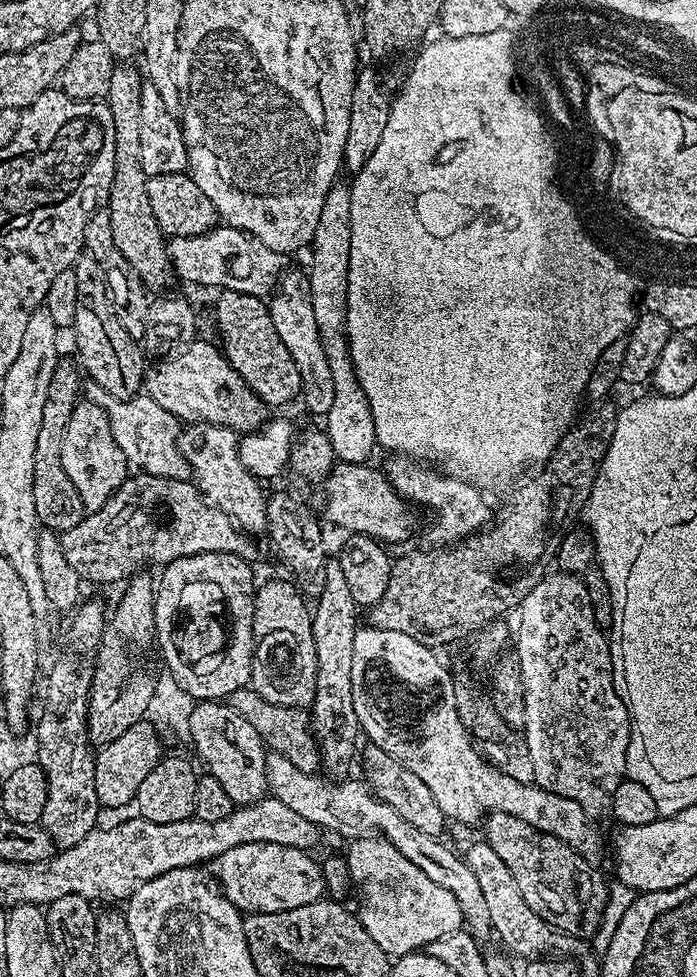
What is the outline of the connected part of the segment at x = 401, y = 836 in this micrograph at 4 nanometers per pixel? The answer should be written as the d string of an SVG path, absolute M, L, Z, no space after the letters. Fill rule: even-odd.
M269 751L266 758L266 778L268 791L275 800L290 806L290 810L302 814L302 818L314 822L321 830L333 828L338 835L347 838L369 834L386 837L391 844L398 846L398 850L402 850L402 854L406 854L406 858L410 858L410 862L414 862L414 866L418 866L418 870L422 870L422 874L427 874L431 880L438 882L438 886L454 894L464 919L463 927L473 939L484 942L487 936L493 935L486 898L478 886L478 878L474 878L463 855L459 851L451 852L440 836L422 834L422 830L406 822L406 818L402 818L394 806L386 806L386 802L379 800L363 779L344 778L337 782L320 774L302 774L302 770L293 766L288 758L282 758L282 754L273 751Z

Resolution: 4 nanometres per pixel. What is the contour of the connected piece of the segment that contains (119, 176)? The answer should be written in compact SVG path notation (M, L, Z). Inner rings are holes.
M117 63L114 74L110 74L110 90L106 103L110 110L110 118L114 118L114 182L110 186L110 194L106 207L110 214L110 226L114 230L114 249L119 259L131 266L138 274L138 278L149 290L168 290L174 281L172 263L168 257L168 245L163 230L158 226L158 218L154 218L154 210L150 210L148 197L148 175L142 170L142 72L135 63Z

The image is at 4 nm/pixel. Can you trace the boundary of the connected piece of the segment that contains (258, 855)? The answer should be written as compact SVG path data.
M274 842L234 846L211 861L210 872L222 895L244 914L278 914L297 906L310 906L310 902L321 899L326 892L324 869L319 859L316 861L303 848L278 846Z

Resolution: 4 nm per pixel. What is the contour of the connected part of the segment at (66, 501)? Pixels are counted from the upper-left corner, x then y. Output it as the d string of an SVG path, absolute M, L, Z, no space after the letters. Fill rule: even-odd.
M61 359L50 378L46 406L42 409L42 427L38 429L38 446L34 449L32 493L36 518L45 529L57 534L70 530L70 526L78 526L78 522L82 522L86 515L82 498L78 498L78 490L74 490L74 482L70 482L70 474L66 474L62 466L62 438L66 434L66 422L70 422L70 414L81 395L82 376L77 365L73 361L72 364Z

